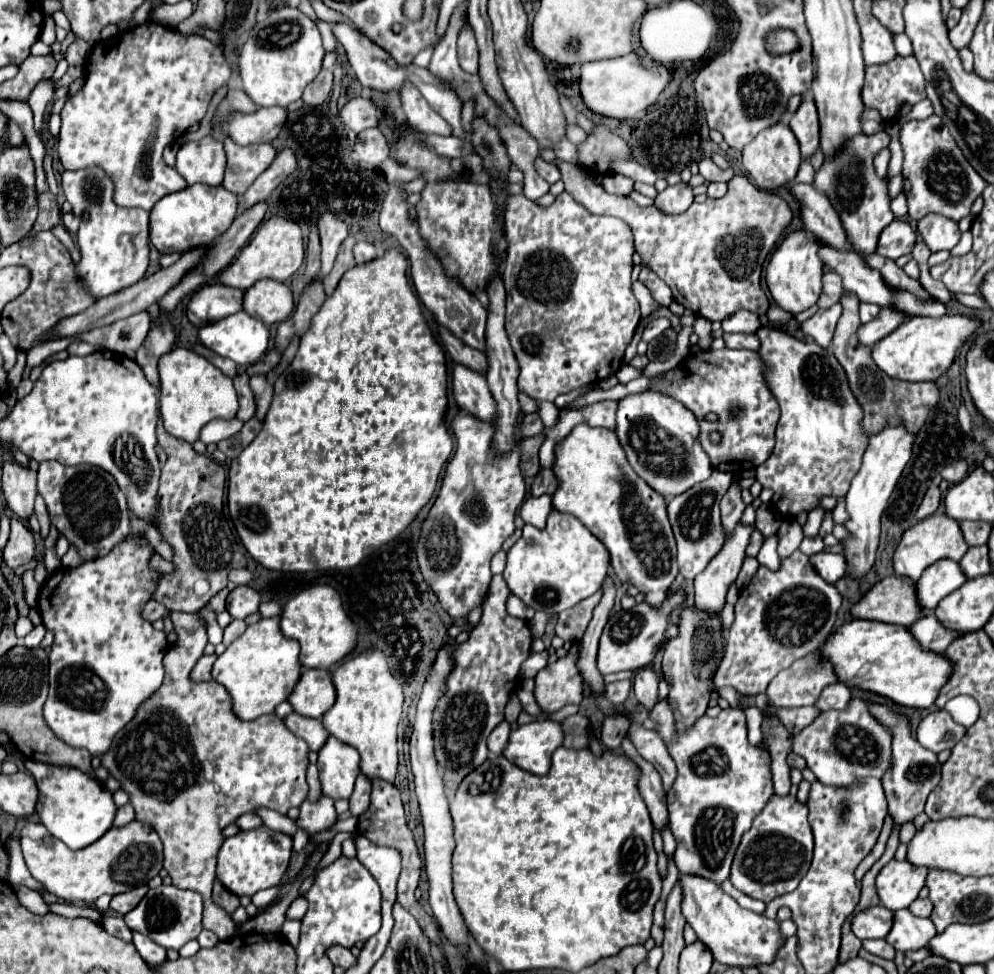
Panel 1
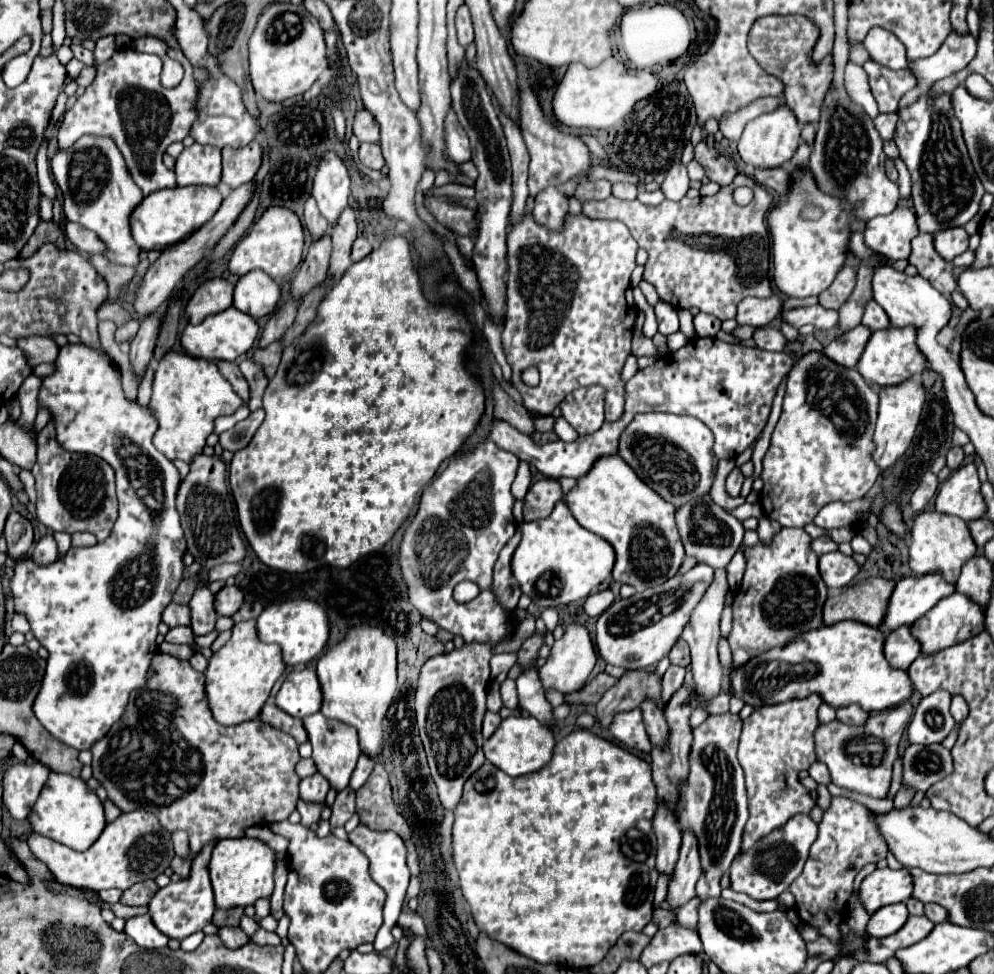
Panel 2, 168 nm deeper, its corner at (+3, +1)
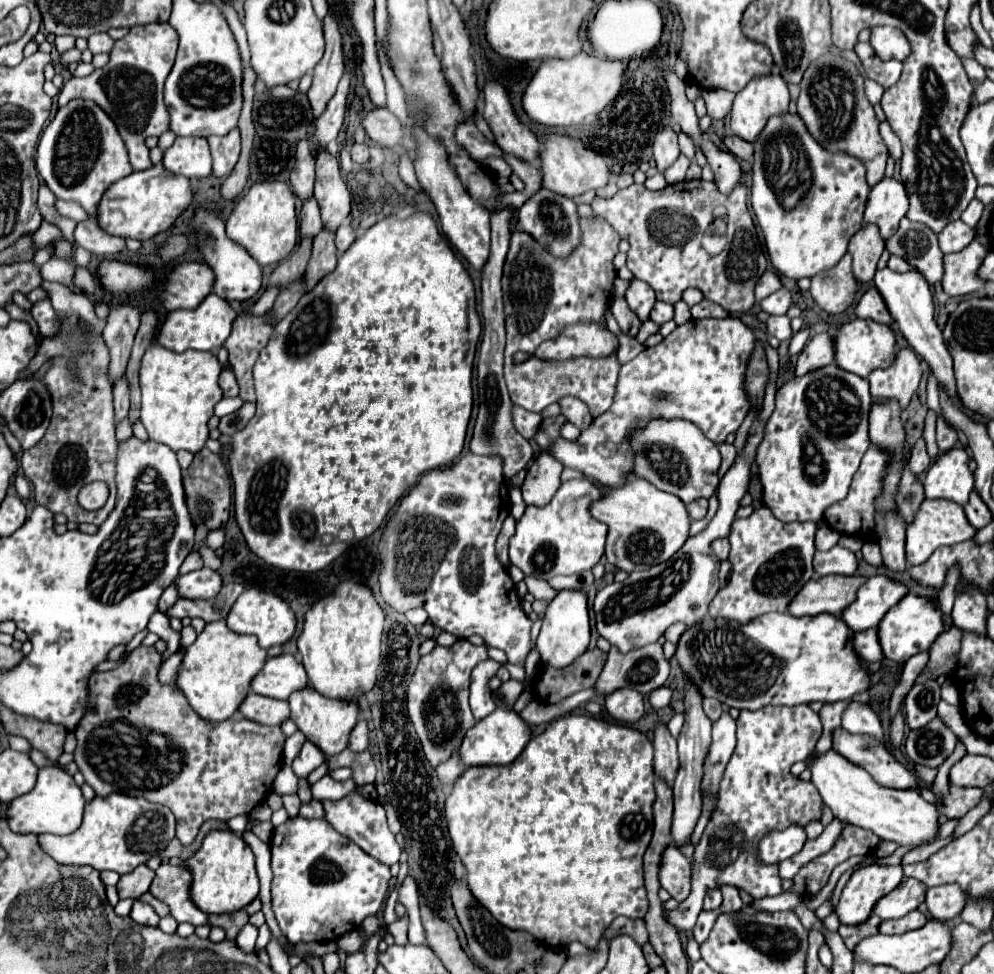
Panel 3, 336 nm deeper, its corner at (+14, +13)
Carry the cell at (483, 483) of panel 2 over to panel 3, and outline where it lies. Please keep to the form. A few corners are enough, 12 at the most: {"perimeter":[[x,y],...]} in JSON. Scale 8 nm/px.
{"perimeter":[[500,456],[426,472],[378,544],[386,604],[524,668],[494,552]]}

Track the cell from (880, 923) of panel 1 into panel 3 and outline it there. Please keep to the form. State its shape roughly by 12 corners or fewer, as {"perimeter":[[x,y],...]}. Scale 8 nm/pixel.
{"perimeter":[[900,882],[874,906],[882,920],[900,918],[924,902],[924,884]]}

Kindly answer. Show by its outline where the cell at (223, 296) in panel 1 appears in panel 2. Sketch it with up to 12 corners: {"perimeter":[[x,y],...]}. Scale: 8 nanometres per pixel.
{"perimeter":[[209,278],[185,306],[191,324],[229,308],[233,284]]}

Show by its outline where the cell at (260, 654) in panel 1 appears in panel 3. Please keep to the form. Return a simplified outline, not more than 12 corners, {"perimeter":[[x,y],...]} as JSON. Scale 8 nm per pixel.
{"perimeter":[[206,624],[176,684],[206,720],[236,714],[266,664],[254,636]]}

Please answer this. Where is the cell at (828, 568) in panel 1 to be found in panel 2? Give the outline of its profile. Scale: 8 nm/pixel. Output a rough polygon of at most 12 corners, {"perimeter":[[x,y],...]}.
{"perimeter":[[819,556],[819,570],[829,588],[843,588],[857,576],[851,556]]}

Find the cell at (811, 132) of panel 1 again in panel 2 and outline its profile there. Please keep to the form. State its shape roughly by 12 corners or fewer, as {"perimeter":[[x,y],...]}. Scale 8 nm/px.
{"perimeter":[[765,16],[749,52],[783,82],[799,124],[817,122],[833,54],[811,60],[819,28]]}

